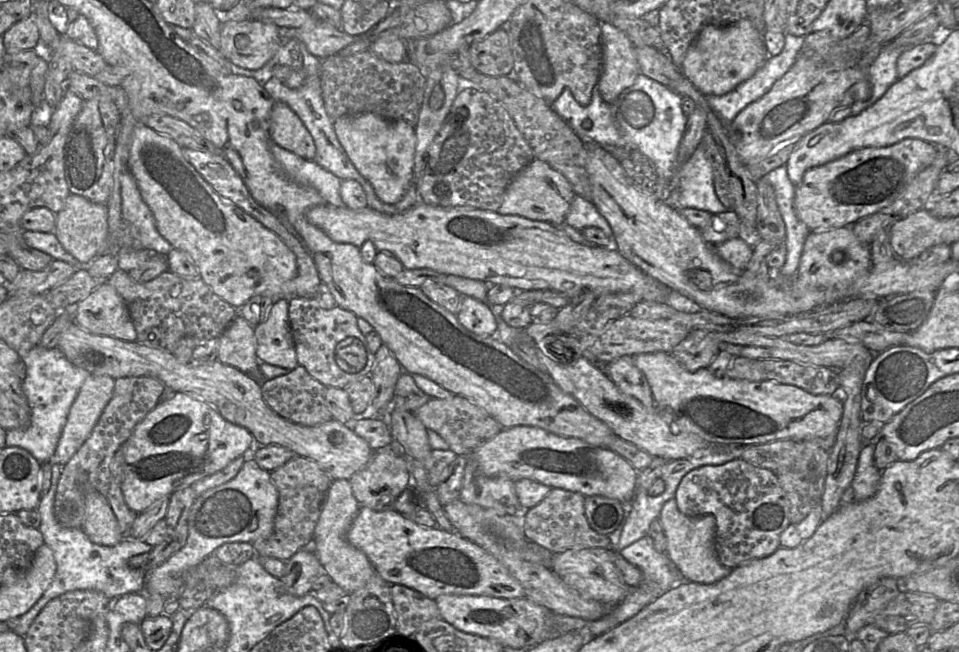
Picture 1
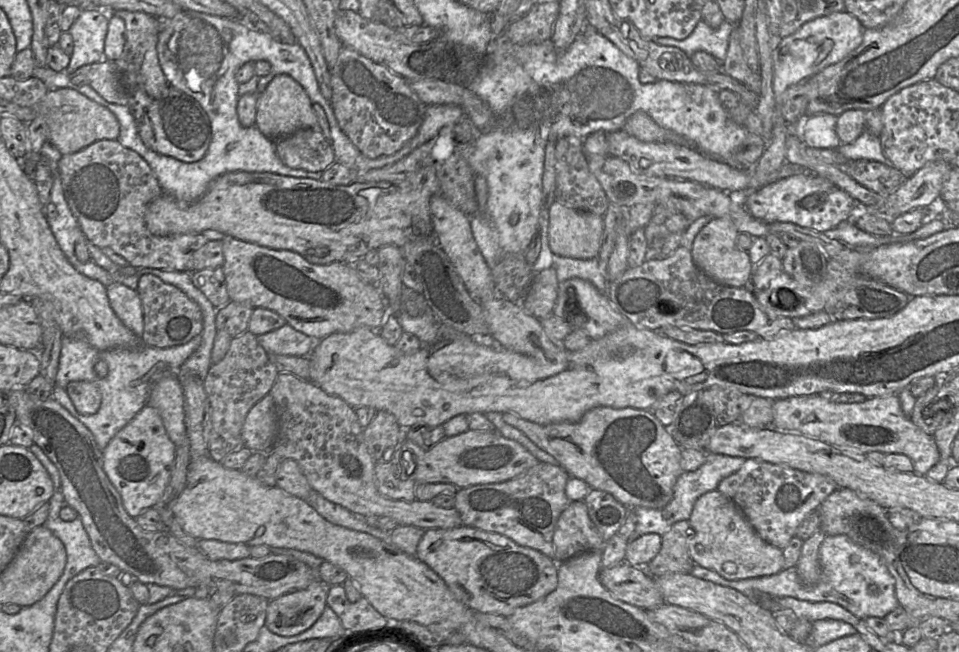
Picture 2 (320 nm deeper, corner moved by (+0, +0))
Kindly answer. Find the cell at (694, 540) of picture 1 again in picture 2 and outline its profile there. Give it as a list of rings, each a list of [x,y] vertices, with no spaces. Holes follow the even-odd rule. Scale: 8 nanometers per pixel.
[[[717,490],[706,492],[697,499],[688,521],[691,526],[688,551],[696,565],[713,570],[727,580],[769,576],[784,569],[783,550],[763,540],[735,503]]]

